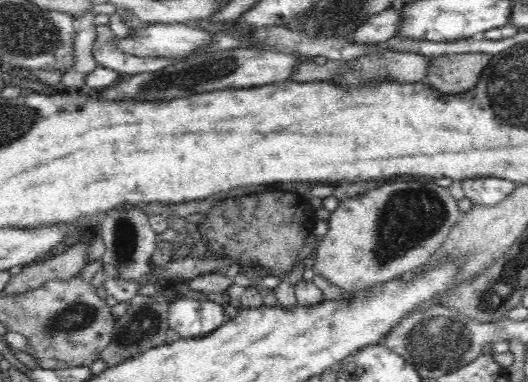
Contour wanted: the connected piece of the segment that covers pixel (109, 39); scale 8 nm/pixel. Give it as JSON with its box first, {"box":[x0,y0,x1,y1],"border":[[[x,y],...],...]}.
{"box":[93,25,181,76],"border":[[[98,25],[96,31],[98,35],[93,46],[96,63],[122,76],[162,70],[170,64],[181,61],[181,59],[169,59],[168,57],[137,57],[122,52],[116,48],[116,42],[114,42],[116,35],[109,25]]]}

